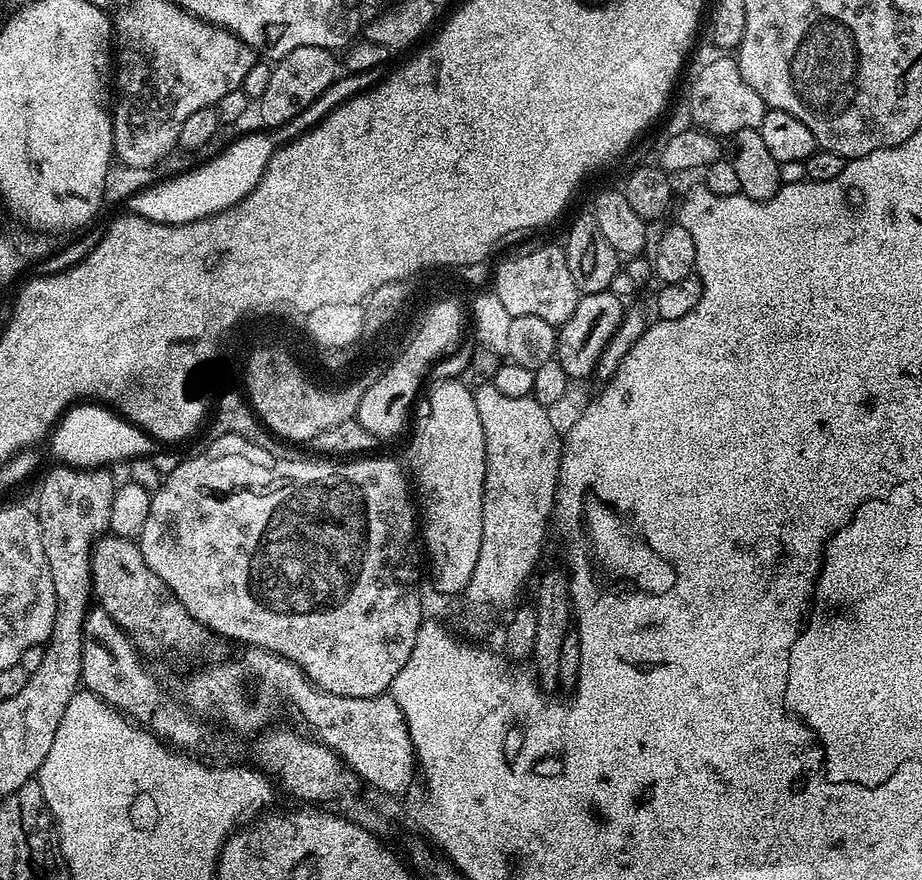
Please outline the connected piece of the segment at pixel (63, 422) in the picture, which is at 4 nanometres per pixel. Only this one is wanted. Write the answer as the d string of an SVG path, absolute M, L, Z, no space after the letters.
M78 402L64 412L48 438L57 463L72 468L100 468L118 462L149 457L156 442L147 432L98 402Z

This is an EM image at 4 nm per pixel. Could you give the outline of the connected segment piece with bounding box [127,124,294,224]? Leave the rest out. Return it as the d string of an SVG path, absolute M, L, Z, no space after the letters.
M281 124L271 131L259 130L249 136L240 136L229 148L209 158L205 164L180 172L169 180L160 180L149 188L140 188L128 196L127 211L159 224L185 224L218 214L246 198L262 178L270 158L281 144L293 139L292 124Z

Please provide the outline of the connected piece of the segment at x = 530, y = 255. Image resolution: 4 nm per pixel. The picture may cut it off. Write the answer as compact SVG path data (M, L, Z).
M552 244L502 261L496 268L494 291L512 317L530 314L557 326L567 322L570 314L574 314L574 306L578 306L582 295L574 282L574 274L570 274L567 251Z

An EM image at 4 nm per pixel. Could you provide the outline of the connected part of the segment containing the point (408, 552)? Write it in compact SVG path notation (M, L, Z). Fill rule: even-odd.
M368 454L363 458L348 458L343 462L337 462L332 458L320 458L316 460L306 460L306 458L296 458L296 466L288 466L288 470L292 468L294 478L284 476L284 460L279 460L278 478L270 480L268 484L256 484L256 486L234 486L232 488L232 460L228 460L228 476L224 476L224 480L228 480L228 488L208 488L208 480L200 480L200 488L196 488L196 496L184 496L184 488L188 488L188 480L192 480L192 484L196 484L196 472L200 472L200 468L196 468L196 459L192 455L181 459L180 465L173 472L167 473L163 477L164 480L160 484L157 492L151 493L152 510L146 514L146 522L142 526L142 530L138 533L138 543L142 550L142 558L146 558L146 566L150 566L150 570L154 570L154 574L158 574L158 578L162 578L162 582L166 582L166 586L170 586L170 590L178 598L178 602L182 602L182 606L186 606L186 610L200 624L204 625L209 633L217 632L220 636L225 636L228 640L237 640L240 646L251 646L261 648L267 652L278 654L282 658L286 658L290 662L300 667L311 684L321 688L324 692L330 694L338 694L342 698L374 698L375 696L383 696L391 689L394 678L398 678L398 670L402 670L402 666L406 666L406 661L410 659L410 650L414 650L414 638L418 638L418 630L426 619L424 613L424 600L420 597L420 568L422 572L422 552L418 547L418 512L414 507L414 496L410 491L410 480L406 475L405 469L395 464L392 460L387 460L384 456L376 456L377 454ZM318 481L318 487L312 495L312 483Z

